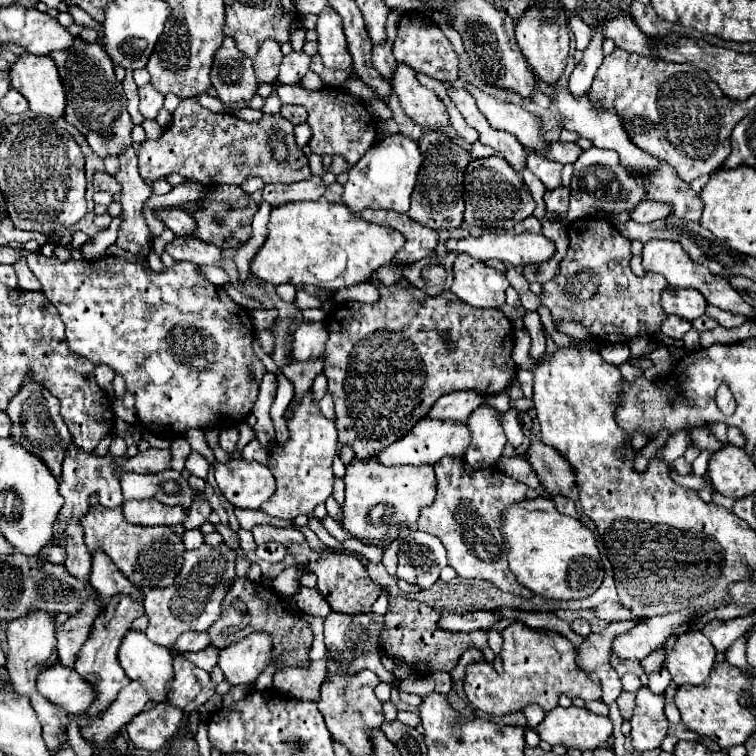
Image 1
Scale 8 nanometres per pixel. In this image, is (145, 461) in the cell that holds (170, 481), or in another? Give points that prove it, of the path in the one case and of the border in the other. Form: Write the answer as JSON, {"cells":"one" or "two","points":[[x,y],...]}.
{"cells":"two","points":[[118,476],[121,474],[121,471],[125,470],[137,472],[138,474],[157,474],[171,469]]}

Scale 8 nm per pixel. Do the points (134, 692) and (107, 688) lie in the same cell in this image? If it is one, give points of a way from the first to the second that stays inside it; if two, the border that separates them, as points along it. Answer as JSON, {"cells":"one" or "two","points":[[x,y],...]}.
{"cells":"two","points":[[84,714],[89,719],[102,715],[102,712],[106,711],[114,703],[118,694],[131,681]]}

